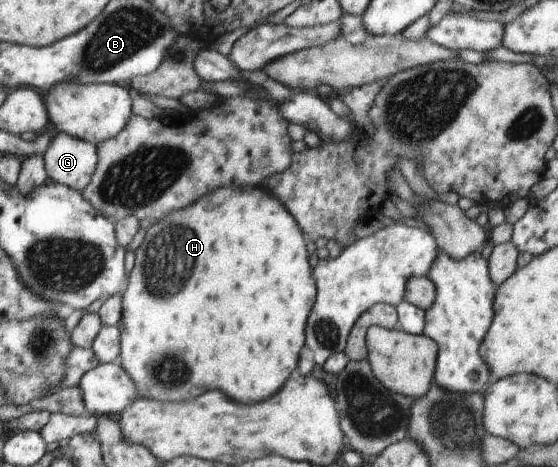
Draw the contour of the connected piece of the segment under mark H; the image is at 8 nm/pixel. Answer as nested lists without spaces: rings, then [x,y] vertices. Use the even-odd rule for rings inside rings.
[[[221,186],[195,200],[191,206],[171,212],[171,216],[163,216],[161,222],[156,222],[146,229],[145,240],[135,252],[134,267],[129,274],[129,284],[122,294],[121,324],[119,324],[120,356],[119,363],[127,371],[137,388],[137,397],[160,400],[161,402],[191,400],[203,390],[225,390],[225,396],[239,404],[255,404],[267,400],[275,392],[283,388],[291,372],[297,368],[299,352],[305,344],[305,326],[311,314],[311,308],[316,298],[314,273],[309,265],[311,245],[304,232],[287,210],[283,202],[273,196],[262,186]],[[151,306],[155,314],[149,316]]]

